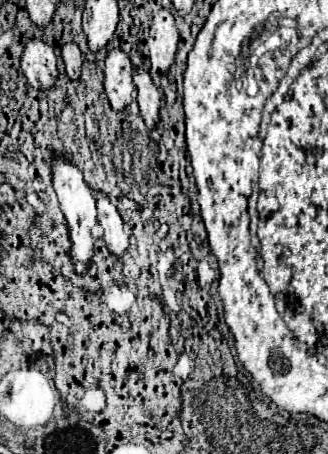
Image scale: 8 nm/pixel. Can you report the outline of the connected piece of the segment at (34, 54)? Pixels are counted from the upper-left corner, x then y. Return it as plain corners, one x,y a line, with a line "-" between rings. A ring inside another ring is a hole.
31,38
21,54
21,70
27,76
31,86
37,88
49,88
53,86
57,78
57,66
55,66
55,52
53,46
49,46
41,38

